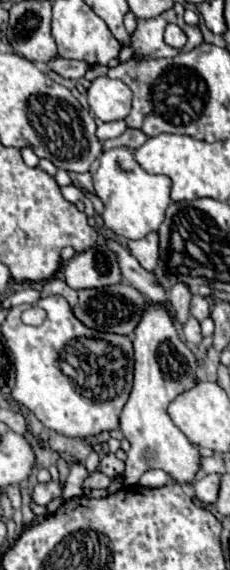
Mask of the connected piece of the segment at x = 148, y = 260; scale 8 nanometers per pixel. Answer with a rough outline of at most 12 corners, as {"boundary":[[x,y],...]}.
{"boundary":[[155,232],[131,240],[129,252],[155,270],[159,260],[159,238]]}

